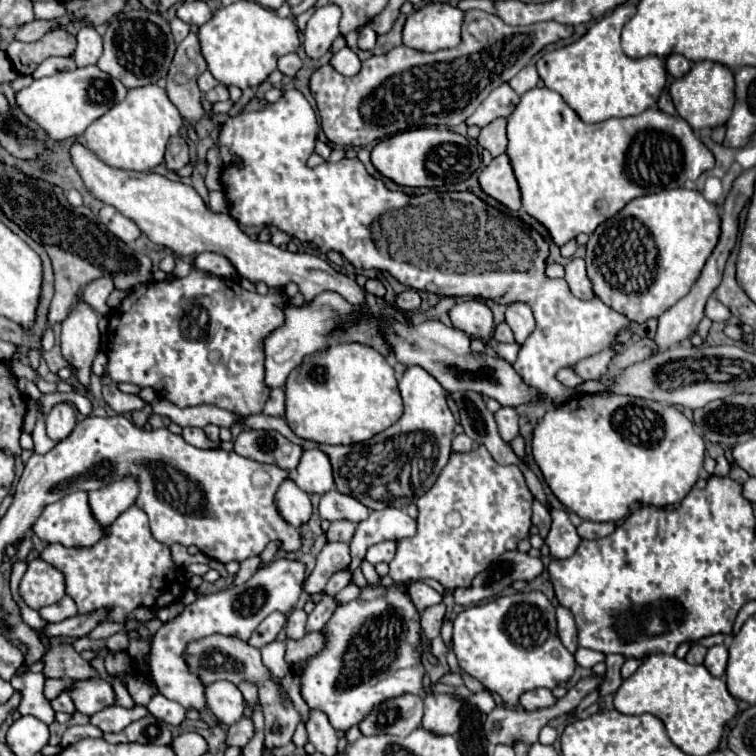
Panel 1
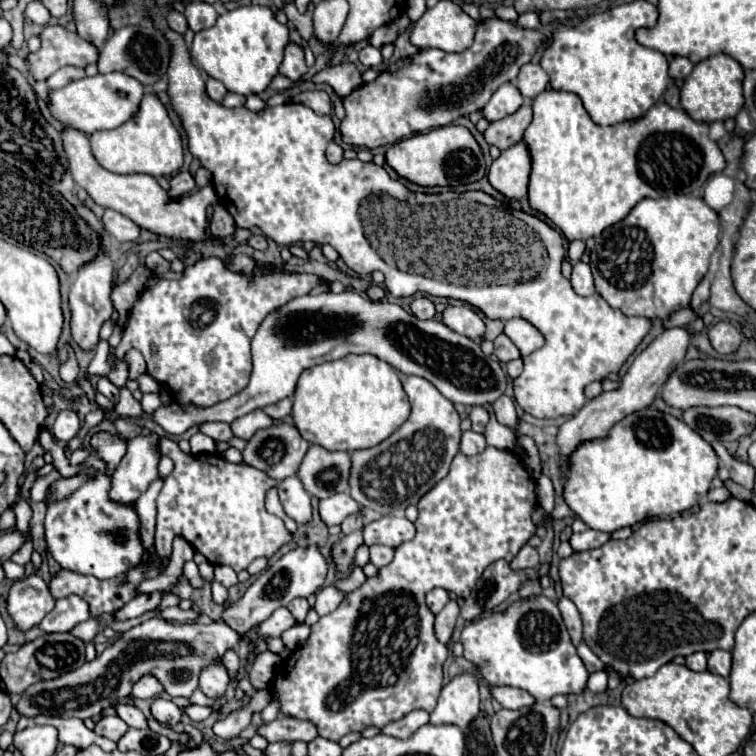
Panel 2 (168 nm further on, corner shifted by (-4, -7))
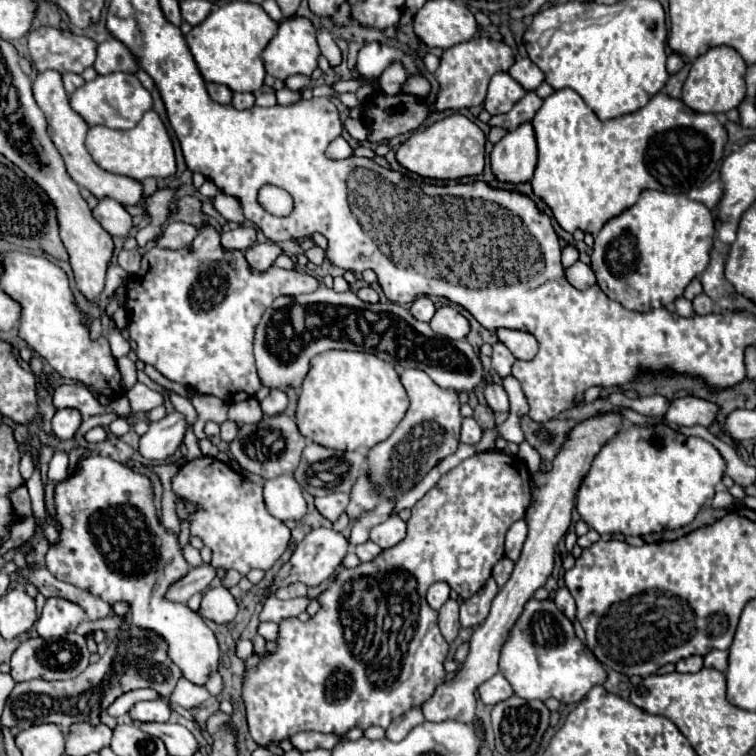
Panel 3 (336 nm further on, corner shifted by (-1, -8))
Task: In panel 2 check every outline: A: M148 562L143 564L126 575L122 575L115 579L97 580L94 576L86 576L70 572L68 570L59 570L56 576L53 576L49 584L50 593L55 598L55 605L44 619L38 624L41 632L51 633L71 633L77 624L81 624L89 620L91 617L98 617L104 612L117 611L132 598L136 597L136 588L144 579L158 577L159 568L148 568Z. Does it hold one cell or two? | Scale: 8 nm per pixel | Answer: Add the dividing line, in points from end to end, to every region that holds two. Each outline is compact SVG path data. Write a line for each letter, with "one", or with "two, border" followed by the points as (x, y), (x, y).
A: two, border (55, 599), (75, 593), (88, 605), (91, 616)

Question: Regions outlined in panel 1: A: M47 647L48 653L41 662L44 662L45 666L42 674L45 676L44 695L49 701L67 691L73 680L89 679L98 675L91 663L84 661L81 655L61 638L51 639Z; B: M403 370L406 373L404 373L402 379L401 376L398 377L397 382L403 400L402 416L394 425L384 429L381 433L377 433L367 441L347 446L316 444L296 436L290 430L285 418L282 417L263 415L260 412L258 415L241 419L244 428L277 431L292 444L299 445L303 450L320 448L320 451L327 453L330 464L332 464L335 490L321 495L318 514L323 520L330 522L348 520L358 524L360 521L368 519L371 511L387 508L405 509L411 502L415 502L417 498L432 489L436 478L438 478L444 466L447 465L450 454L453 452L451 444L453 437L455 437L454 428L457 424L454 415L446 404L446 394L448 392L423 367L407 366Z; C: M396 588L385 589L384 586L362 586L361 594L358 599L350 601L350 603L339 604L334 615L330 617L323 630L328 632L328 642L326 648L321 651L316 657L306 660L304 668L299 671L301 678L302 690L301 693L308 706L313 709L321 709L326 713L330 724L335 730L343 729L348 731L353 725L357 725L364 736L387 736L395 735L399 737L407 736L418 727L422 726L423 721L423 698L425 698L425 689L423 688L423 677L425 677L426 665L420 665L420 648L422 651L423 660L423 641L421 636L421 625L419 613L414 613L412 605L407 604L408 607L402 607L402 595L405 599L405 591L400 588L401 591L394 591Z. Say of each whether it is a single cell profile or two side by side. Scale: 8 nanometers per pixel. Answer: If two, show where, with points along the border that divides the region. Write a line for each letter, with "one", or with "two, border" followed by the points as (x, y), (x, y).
A: two, border (45, 678), (51, 676), (73, 679)
B: two, border (335, 490), (353, 496), (369, 511)
C: two, border (422, 698), (418, 694), (404, 693), (383, 700), (376, 704), (359, 721), (358, 725)

